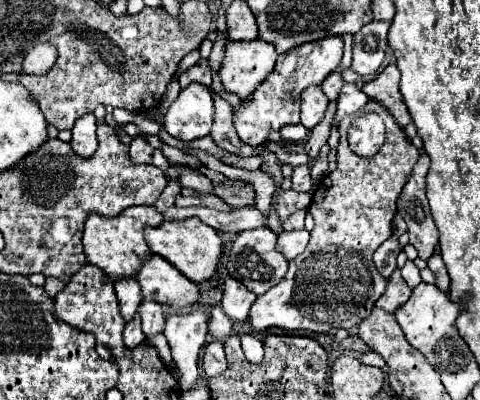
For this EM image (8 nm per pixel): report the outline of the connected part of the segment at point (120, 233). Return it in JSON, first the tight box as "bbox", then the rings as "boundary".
{"bbox":[83,205,163,277],"boundary":[[[139,205],[129,207],[121,215],[105,217],[99,213],[89,213],[85,221],[83,231],[83,251],[87,255],[87,261],[101,271],[105,271],[109,277],[133,277],[135,269],[139,267],[139,257],[151,255],[147,243],[143,241],[143,227],[145,225],[159,225],[163,221],[163,215],[153,205]]]}

